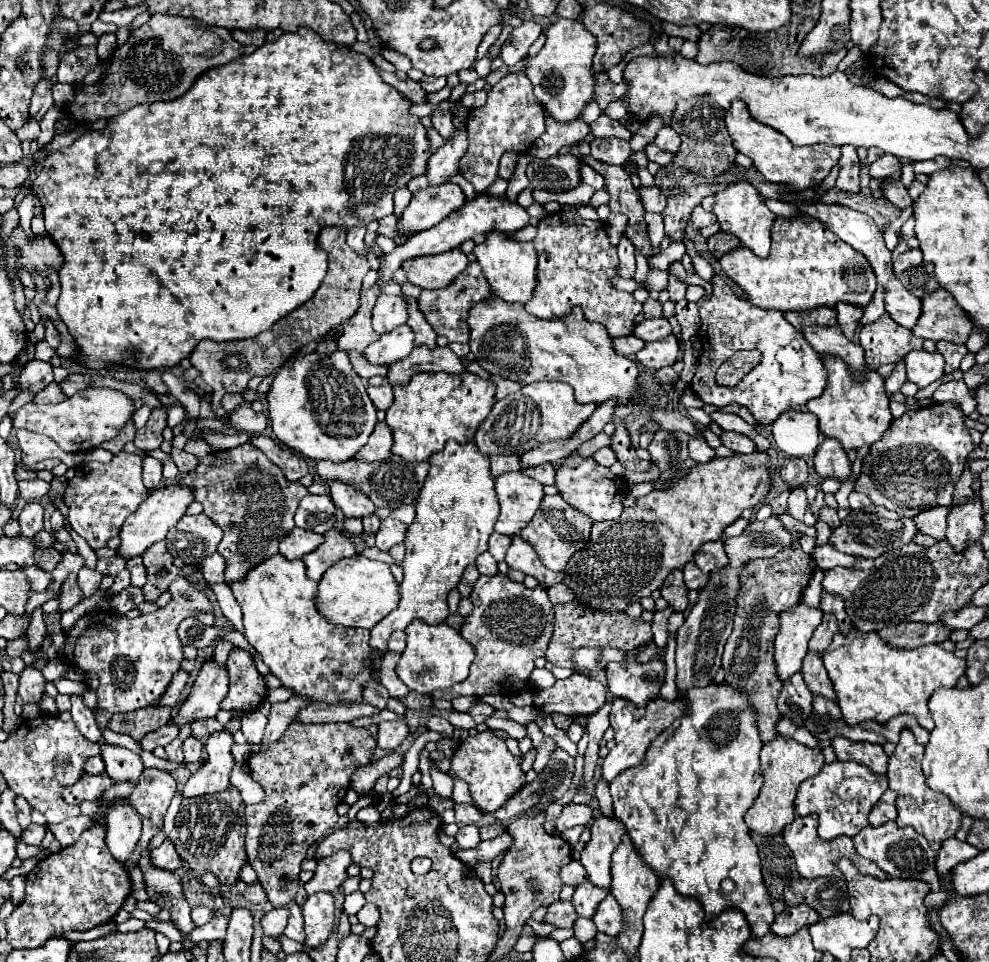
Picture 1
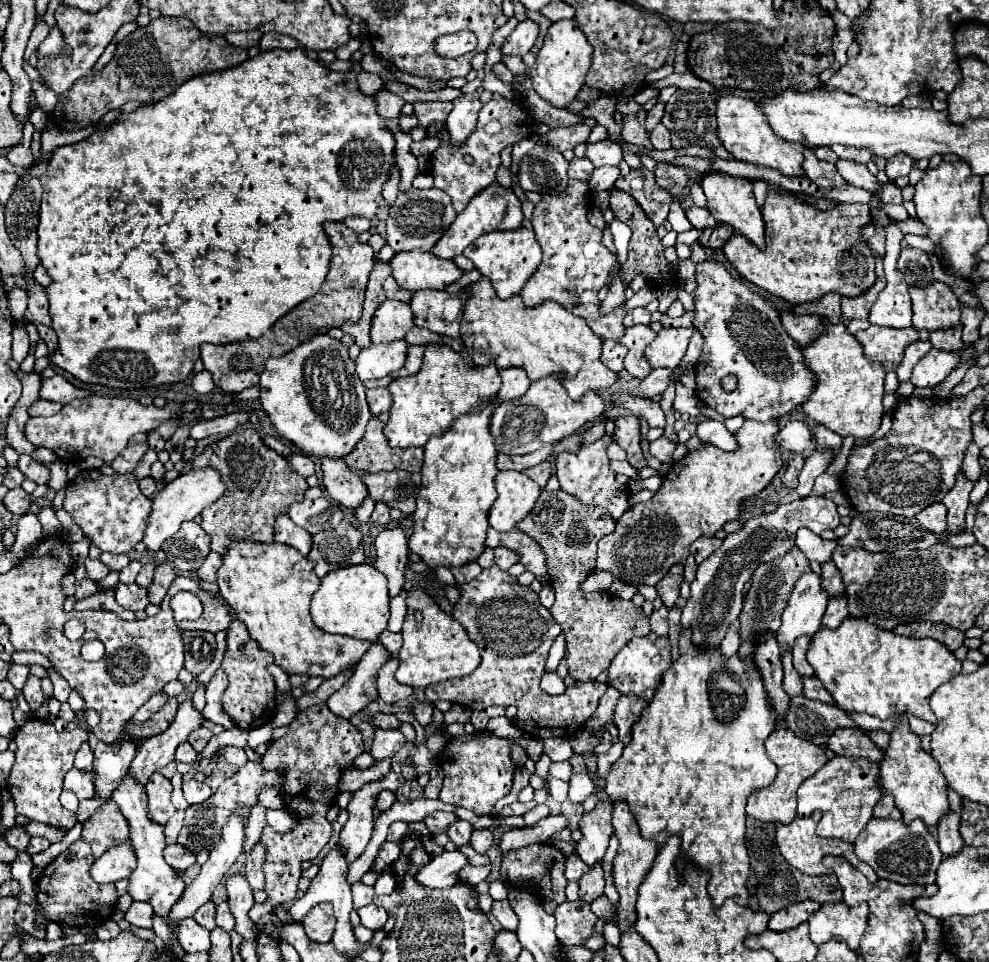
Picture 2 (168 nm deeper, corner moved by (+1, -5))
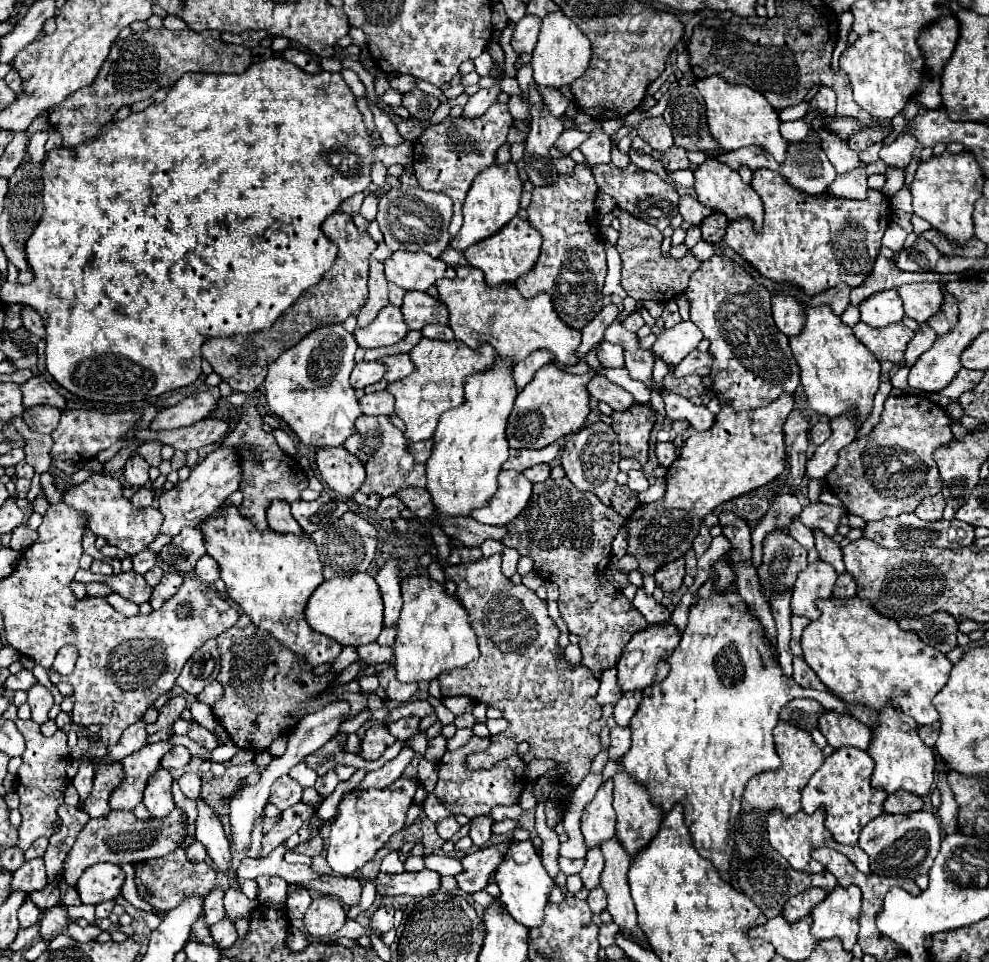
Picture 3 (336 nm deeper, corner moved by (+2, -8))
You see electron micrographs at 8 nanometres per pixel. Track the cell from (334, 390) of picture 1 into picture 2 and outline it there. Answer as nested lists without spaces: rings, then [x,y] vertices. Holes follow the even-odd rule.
[[[319,334],[285,356],[269,358],[259,386],[259,402],[279,436],[313,458],[347,456],[363,438],[365,426],[373,416],[347,346],[329,334]]]

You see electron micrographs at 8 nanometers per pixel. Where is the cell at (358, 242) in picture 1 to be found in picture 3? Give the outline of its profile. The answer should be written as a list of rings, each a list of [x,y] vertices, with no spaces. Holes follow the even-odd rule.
[[[356,193],[356,195],[352,195],[350,199],[346,199],[346,201],[342,203],[340,211],[346,213],[346,215],[350,215],[350,217],[358,215],[358,213],[360,213],[360,207],[362,207],[362,199],[364,199],[364,193]]]

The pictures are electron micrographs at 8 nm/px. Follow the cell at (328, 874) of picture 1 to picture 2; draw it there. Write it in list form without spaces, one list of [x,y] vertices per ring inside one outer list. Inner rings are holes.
[[[389,772],[387,776],[383,776],[381,780],[369,782],[365,786],[361,786],[359,790],[353,792],[351,800],[349,800],[349,820],[341,830],[341,838],[339,838],[339,846],[345,850],[347,858],[353,862],[357,860],[369,840],[371,840],[371,832],[373,832],[373,806],[375,806],[375,798],[379,796],[379,792],[383,790],[391,790],[397,792],[399,776],[395,772]]]

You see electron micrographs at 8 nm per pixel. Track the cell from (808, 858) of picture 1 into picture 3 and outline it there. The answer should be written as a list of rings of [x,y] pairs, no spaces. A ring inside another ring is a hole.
[[[818,809],[818,811],[812,813],[812,815],[798,811],[796,815],[790,815],[790,817],[784,817],[780,811],[770,811],[770,813],[768,813],[768,839],[770,839],[770,845],[772,845],[796,871],[802,871],[802,873],[820,873],[820,863],[812,859],[812,851],[818,849],[818,847],[830,847],[830,849],[840,851],[842,855],[846,855],[846,857],[856,865],[856,869],[860,869],[864,875],[870,873],[870,863],[868,863],[866,853],[862,853],[862,849],[840,845],[838,841],[834,841],[834,837],[830,837],[830,833],[828,833],[826,827],[824,827],[824,813],[822,813],[822,809]]]

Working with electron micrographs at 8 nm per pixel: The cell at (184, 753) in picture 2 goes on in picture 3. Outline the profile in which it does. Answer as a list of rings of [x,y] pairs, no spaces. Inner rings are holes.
[[[176,745],[176,747],[172,747],[172,749],[162,757],[162,767],[164,767],[164,769],[182,769],[182,767],[186,767],[186,765],[190,763],[190,759],[192,759],[190,751],[188,751],[186,747]]]

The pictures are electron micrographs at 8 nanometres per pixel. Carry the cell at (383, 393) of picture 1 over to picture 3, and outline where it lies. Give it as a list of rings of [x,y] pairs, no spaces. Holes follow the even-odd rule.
[[[388,391],[364,395],[360,401],[366,415],[392,415],[394,413],[394,397],[390,397]]]

